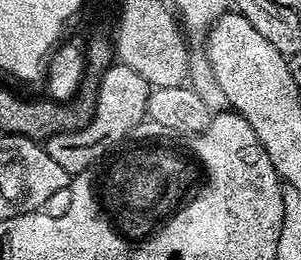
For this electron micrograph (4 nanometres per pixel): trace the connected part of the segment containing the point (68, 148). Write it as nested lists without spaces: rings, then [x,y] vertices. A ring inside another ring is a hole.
[[[115,62],[107,70],[107,74],[103,74],[97,95],[95,114],[91,118],[91,122],[87,122],[87,126],[83,126],[83,130],[55,134],[51,139],[44,141],[47,154],[51,154],[51,159],[71,174],[81,172],[84,168],[98,163],[102,157],[112,153],[120,145],[117,143],[140,120],[146,119],[145,111],[150,91],[151,85],[145,81],[143,74],[135,74],[135,70],[131,70],[131,66]]]

